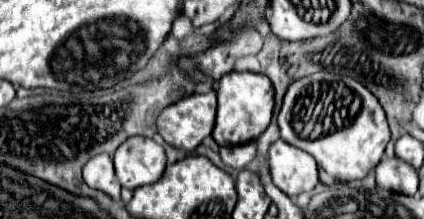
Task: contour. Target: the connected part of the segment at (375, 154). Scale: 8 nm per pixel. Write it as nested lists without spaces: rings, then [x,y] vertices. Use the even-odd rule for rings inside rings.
[[[319,71],[295,81],[285,93],[283,107],[277,121],[279,121],[283,141],[315,157],[319,167],[319,179],[325,185],[333,185],[335,181],[355,181],[367,177],[367,173],[375,169],[383,159],[385,145],[391,139],[387,117],[379,99],[375,99],[375,95],[367,91],[367,87],[363,87],[359,81],[329,71]]]

